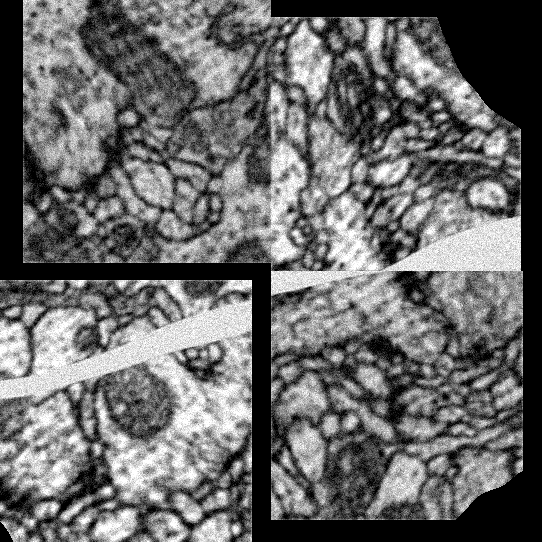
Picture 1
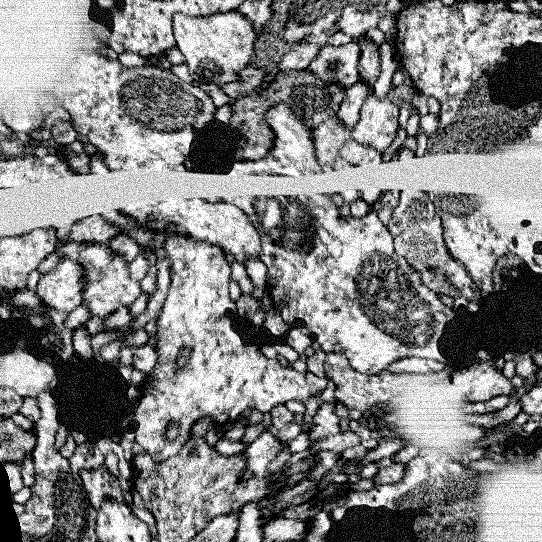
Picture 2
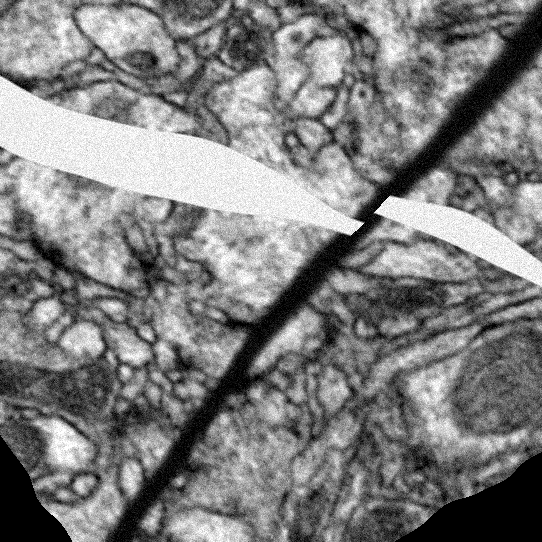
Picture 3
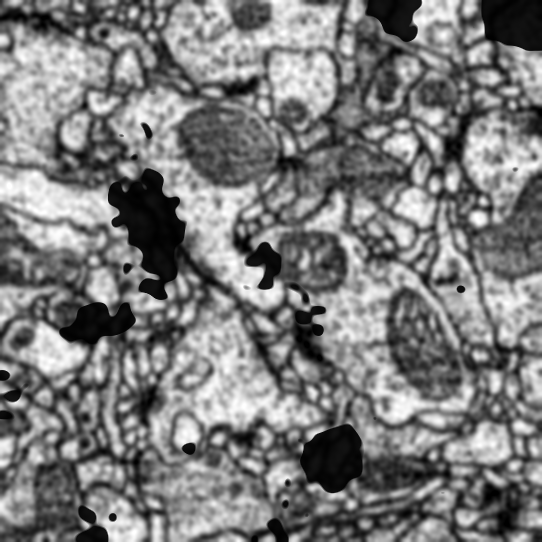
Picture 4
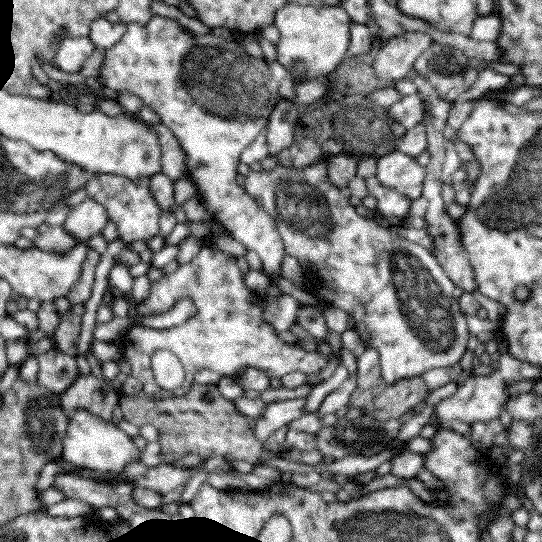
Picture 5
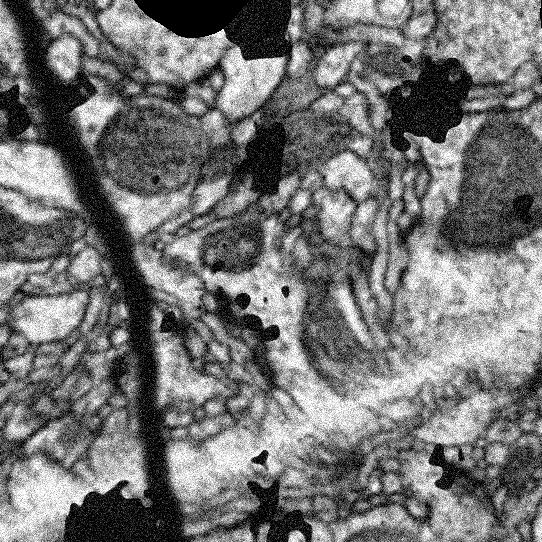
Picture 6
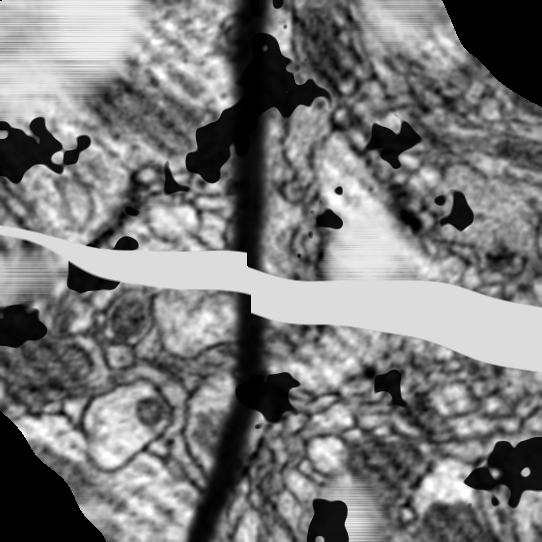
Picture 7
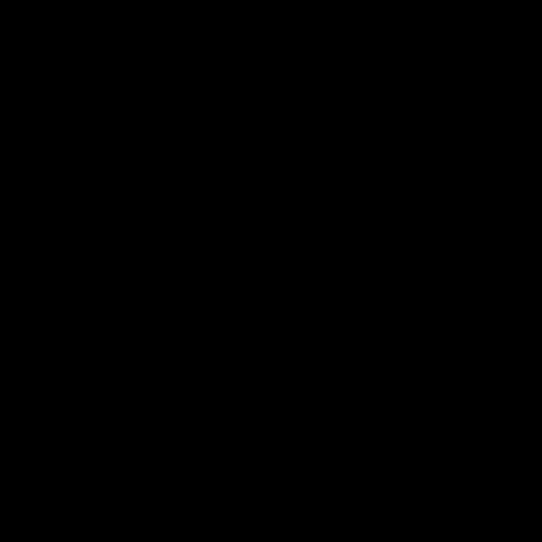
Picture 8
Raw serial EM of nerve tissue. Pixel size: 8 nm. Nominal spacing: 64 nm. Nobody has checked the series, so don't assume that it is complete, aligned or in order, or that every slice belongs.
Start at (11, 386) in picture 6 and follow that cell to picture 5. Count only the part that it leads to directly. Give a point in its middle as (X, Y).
(12, 373)

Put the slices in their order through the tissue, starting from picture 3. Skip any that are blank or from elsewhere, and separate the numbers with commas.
3, 7, 1, 2, 4, 5, 6

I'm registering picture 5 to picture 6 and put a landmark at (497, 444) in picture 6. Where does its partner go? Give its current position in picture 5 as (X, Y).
(524, 421)

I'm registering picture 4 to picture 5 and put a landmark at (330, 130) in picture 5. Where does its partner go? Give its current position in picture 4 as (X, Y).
(335, 173)

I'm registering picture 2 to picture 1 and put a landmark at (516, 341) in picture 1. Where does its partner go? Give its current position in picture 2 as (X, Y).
(142, 516)

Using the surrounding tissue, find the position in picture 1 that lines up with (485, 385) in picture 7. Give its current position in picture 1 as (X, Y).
(456, 396)

